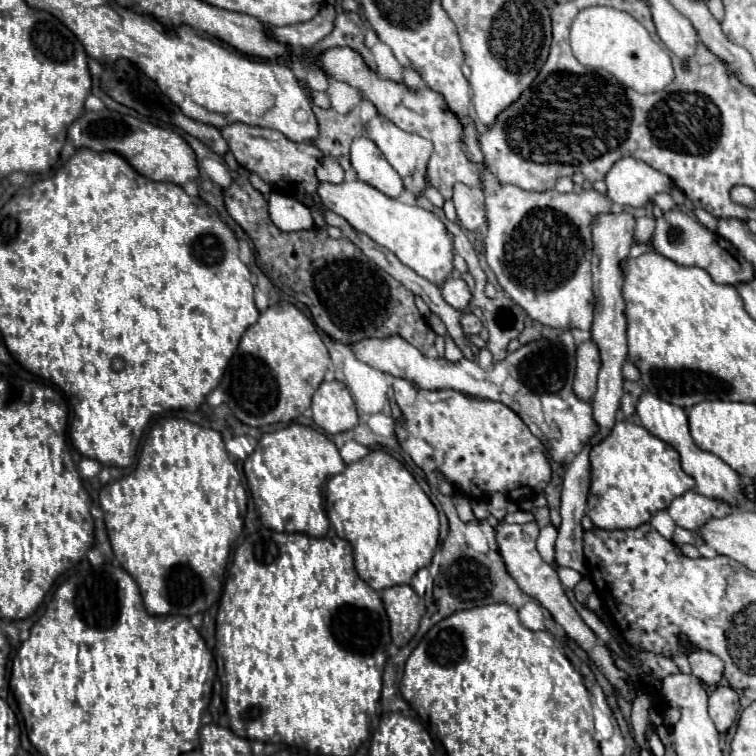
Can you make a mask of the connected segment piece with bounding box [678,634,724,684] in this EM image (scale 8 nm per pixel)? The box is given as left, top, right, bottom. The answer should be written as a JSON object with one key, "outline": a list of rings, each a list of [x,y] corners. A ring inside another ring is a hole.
{"outline":[[[686,634],[678,636],[678,642],[688,654],[688,662],[690,662],[690,668],[692,668],[694,676],[698,676],[704,684],[718,684],[722,680],[724,664],[722,664],[722,660],[718,656],[690,644]]]}

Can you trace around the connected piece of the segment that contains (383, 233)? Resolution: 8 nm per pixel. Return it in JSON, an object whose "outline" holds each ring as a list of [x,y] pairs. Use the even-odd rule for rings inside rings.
{"outline":[[[360,180],[342,182],[342,184],[320,184],[318,196],[322,198],[322,204],[328,210],[348,220],[352,228],[370,236],[376,244],[394,252],[402,264],[410,266],[416,274],[420,274],[428,282],[442,286],[452,276],[454,236],[448,232],[444,222],[432,212],[420,206],[402,204]]]}

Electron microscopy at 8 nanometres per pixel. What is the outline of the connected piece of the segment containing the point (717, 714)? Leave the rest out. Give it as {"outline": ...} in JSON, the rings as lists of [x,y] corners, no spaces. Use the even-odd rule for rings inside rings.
{"outline":[[[718,686],[710,694],[710,704],[708,704],[708,714],[712,716],[718,732],[726,732],[738,714],[738,692],[730,686]]]}

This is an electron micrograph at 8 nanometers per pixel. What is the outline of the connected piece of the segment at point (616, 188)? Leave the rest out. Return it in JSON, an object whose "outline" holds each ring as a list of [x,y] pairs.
{"outline":[[[638,158],[618,160],[606,174],[608,198],[622,206],[644,206],[654,194],[670,192],[672,180]]]}

